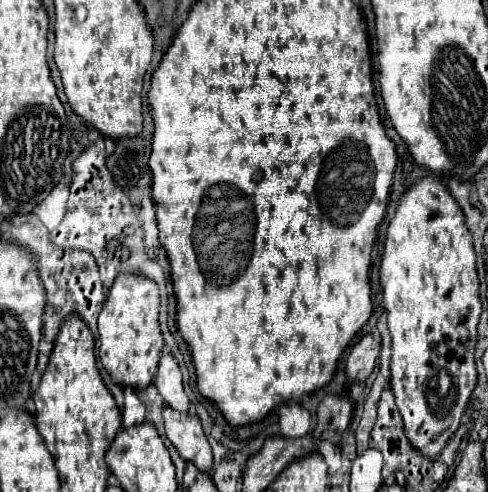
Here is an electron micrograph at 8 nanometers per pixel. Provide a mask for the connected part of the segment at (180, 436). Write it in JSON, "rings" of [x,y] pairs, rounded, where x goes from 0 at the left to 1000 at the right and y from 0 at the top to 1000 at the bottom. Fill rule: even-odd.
{"rings":[[[336,827],[340,888],[361,909],[369,929],[398,941],[410,957],[434,957],[434,913],[414,876],[410,852],[402,843],[361,839],[352,827]]]}

